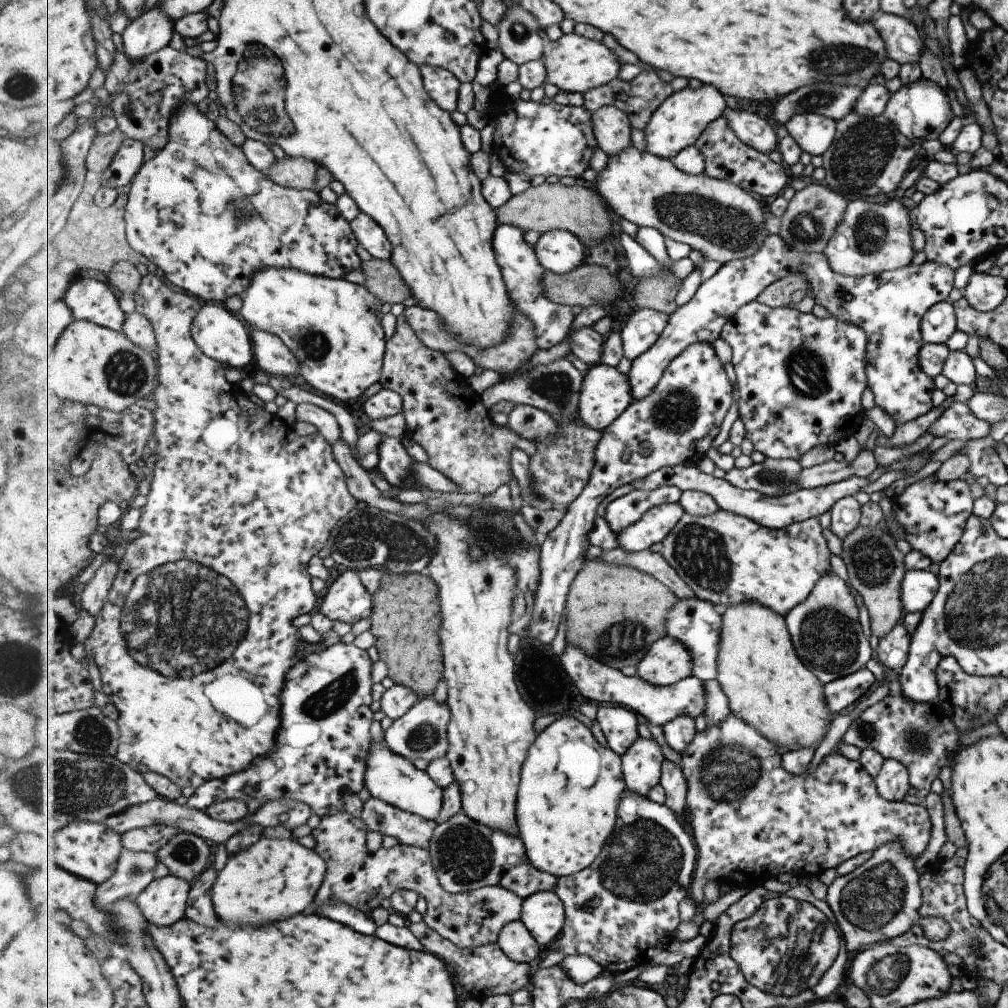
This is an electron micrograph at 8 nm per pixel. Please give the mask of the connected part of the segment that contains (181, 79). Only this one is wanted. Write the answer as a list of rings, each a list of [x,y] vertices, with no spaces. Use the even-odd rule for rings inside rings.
[[[168,46],[146,61],[133,64],[122,52],[117,52],[110,68],[106,88],[116,96],[116,118],[129,139],[142,142],[155,151],[162,151],[170,143],[173,119],[187,104],[198,105],[210,96],[208,90],[208,64],[190,52],[181,52]]]

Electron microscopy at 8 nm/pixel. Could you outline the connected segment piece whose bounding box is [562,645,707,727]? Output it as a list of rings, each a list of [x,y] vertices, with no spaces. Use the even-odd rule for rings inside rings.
[[[571,645],[567,646],[562,660],[570,677],[579,686],[580,693],[590,701],[622,704],[622,707],[662,727],[685,715],[698,718],[700,714],[707,713],[705,682],[695,675],[668,687],[655,686],[639,675],[628,677],[623,671],[590,658],[580,648]]]

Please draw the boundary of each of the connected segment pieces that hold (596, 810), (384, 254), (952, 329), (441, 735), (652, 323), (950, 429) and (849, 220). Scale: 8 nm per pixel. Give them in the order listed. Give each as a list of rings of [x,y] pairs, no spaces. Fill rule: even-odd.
[[[576,716],[558,718],[534,742],[525,768],[518,802],[518,821],[532,864],[553,876],[570,877],[596,863],[617,829],[619,808],[627,790],[623,757],[598,742],[592,728]]]
[[[362,212],[351,224],[359,242],[373,258],[392,261],[392,242],[384,228],[372,216]]]
[[[947,300],[934,304],[923,317],[921,336],[926,343],[946,343],[946,340],[956,334],[956,316],[954,306]]]
[[[433,696],[420,699],[418,705],[415,705],[406,716],[394,721],[387,730],[387,746],[395,754],[410,761],[422,758],[432,762],[446,757],[450,749],[449,728],[452,718],[453,713],[448,703],[438,703]]]
[[[640,307],[622,330],[625,357],[634,362],[649,352],[666,333],[671,319],[670,314]]]
[[[954,401],[927,431],[937,438],[970,441],[989,438],[990,423],[976,419],[966,403]]]
[[[893,195],[884,200],[850,201],[840,223],[833,230],[823,254],[834,273],[864,277],[909,266],[916,253],[911,244],[909,213]]]

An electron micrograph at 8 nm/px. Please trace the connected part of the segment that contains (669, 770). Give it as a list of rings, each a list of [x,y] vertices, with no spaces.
[[[666,760],[663,765],[663,778],[661,784],[667,791],[667,804],[677,814],[688,815],[689,785],[683,769],[678,764]]]

